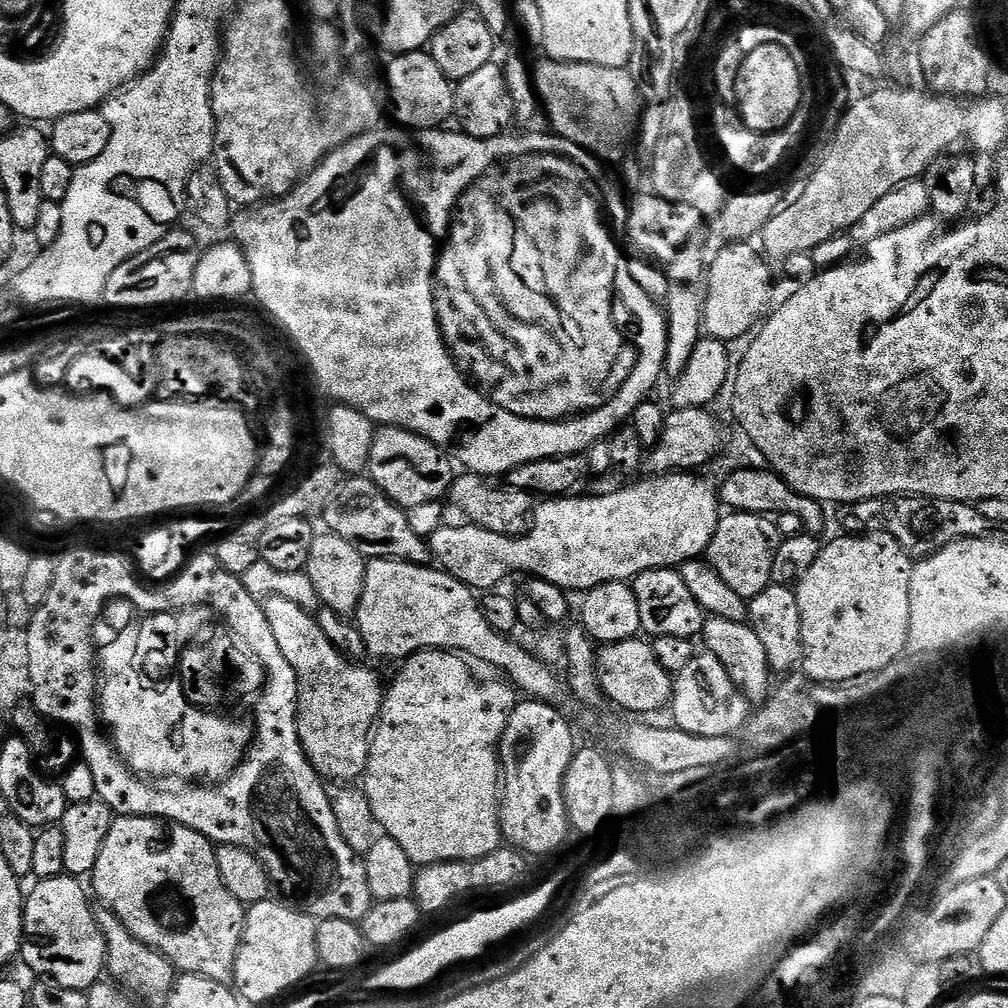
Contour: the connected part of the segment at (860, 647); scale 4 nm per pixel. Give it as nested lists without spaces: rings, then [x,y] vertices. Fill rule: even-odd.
[[[844,534],[841,537],[841,540],[821,547],[820,557],[803,569],[794,588],[798,614],[802,618],[802,672],[815,684],[847,684],[873,676],[878,670],[897,663],[903,657],[900,655],[904,648],[909,647],[913,561],[889,536]]]

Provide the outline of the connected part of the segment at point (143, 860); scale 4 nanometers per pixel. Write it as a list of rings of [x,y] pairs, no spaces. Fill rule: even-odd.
[[[117,815],[110,826],[110,834],[106,834],[106,842],[102,842],[90,883],[94,896],[96,891],[95,899],[100,899],[103,907],[120,919],[134,938],[162,953],[173,968],[226,985],[235,981],[236,955],[240,939],[244,937],[246,908],[226,890],[222,874],[218,874],[216,848],[202,834],[154,816]]]

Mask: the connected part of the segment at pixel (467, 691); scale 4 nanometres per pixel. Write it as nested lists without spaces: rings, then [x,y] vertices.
[[[439,650],[415,652],[407,657],[396,681],[387,685],[380,717],[370,737],[368,764],[362,777],[363,794],[385,833],[406,850],[416,866],[481,860],[502,847],[498,819],[502,773],[498,749],[506,722],[516,709],[518,692],[503,679],[476,680],[467,663],[463,655]]]

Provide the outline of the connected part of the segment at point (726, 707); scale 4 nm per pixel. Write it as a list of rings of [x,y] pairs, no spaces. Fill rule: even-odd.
[[[697,654],[686,670],[675,673],[671,708],[676,728],[702,738],[735,737],[750,719],[749,701],[728,677],[718,658],[711,654]]]

